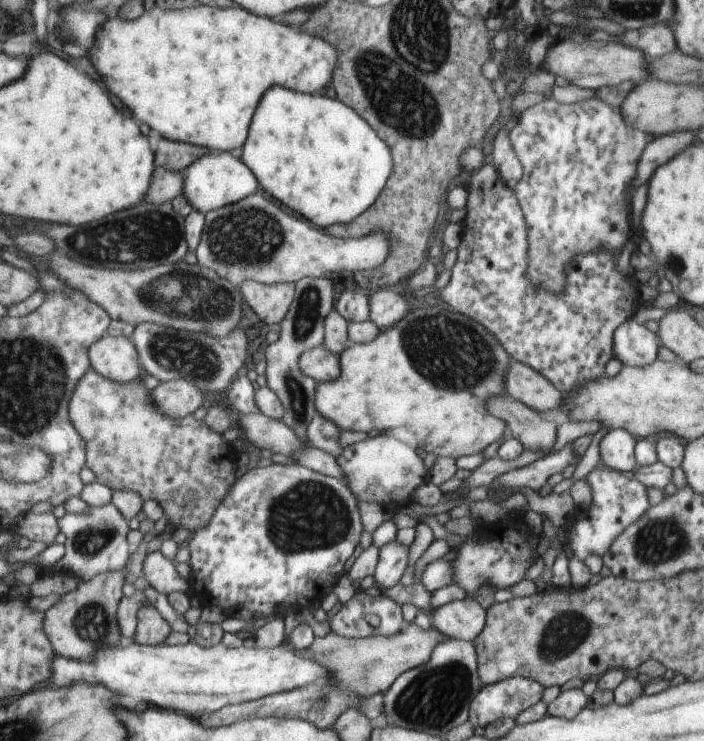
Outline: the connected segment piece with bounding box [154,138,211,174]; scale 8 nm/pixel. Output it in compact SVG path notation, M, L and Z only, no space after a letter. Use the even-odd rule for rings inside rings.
M162 138L154 151L154 164L170 172L183 173L194 160L211 151L207 148Z

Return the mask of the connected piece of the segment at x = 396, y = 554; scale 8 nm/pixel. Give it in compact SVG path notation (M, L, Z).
M392 540L390 544L384 544L378 550L378 564L373 574L375 582L383 588L392 588L400 582L408 567L408 546L398 544L398 540Z

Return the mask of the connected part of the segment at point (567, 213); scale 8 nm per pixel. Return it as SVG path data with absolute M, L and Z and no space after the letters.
M594 97L572 104L560 103L554 98L544 99L520 114L517 123L509 131L509 136L514 152L523 168L522 178L518 181L514 190L521 212L524 213L526 224L528 224L528 268L526 268L526 276L528 276L532 285L553 291L554 294L560 294L562 292L562 280L560 282L556 282L556 280L564 278L562 274L566 274L566 268L568 268L568 264L574 256L586 254L586 252L596 252L596 250L610 250L610 252L614 250L616 254L620 255L624 245L631 238L632 233L628 230L630 228L630 220L628 220L630 198L628 198L628 192L630 192L630 186L636 178L638 160L640 160L648 142L654 140L655 136L634 130L630 124L624 122L620 107L612 108L606 102Z

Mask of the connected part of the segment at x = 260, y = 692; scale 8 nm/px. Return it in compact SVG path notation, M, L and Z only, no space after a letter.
M123 640L118 646L100 648L92 662L72 660L55 654L52 660L52 677L46 685L52 688L72 686L76 682L106 684L118 698L126 698L126 706L134 700L176 710L184 714L216 712L227 704L242 704L276 693L294 690L312 684L329 682L330 670L318 662L302 658L291 646L276 648L228 648L224 643L202 648L194 640L182 645L144 645Z

